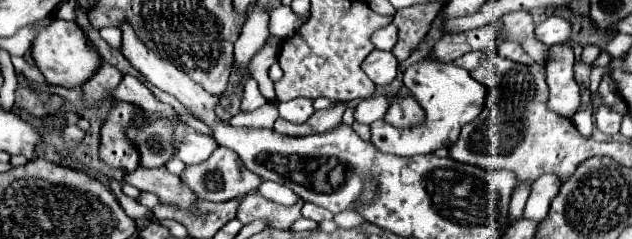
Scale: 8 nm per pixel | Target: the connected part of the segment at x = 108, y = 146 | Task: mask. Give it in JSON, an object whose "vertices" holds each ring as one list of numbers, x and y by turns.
{"vertices":[[111,101,107,121,101,127,101,145,99,157,111,169,121,169,123,173,131,173,139,167,139,153,127,139,123,139,123,127,127,127,127,119,131,119,131,105,125,101]]}

